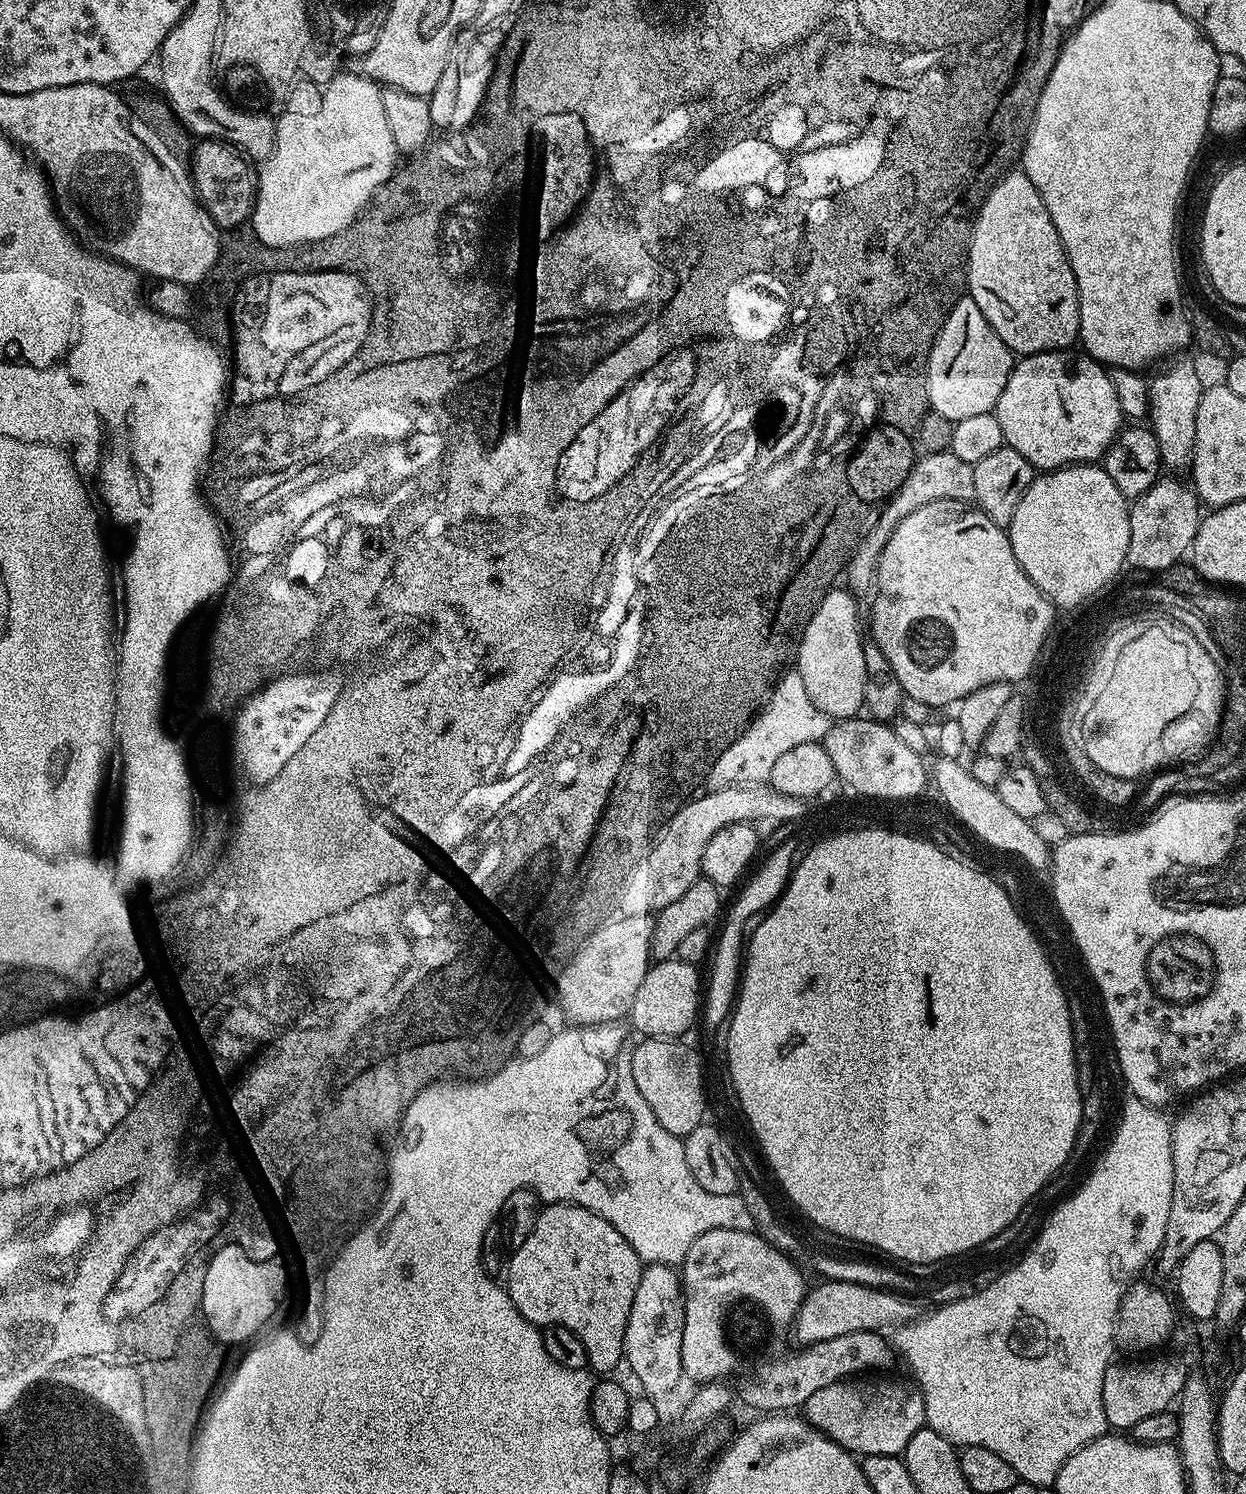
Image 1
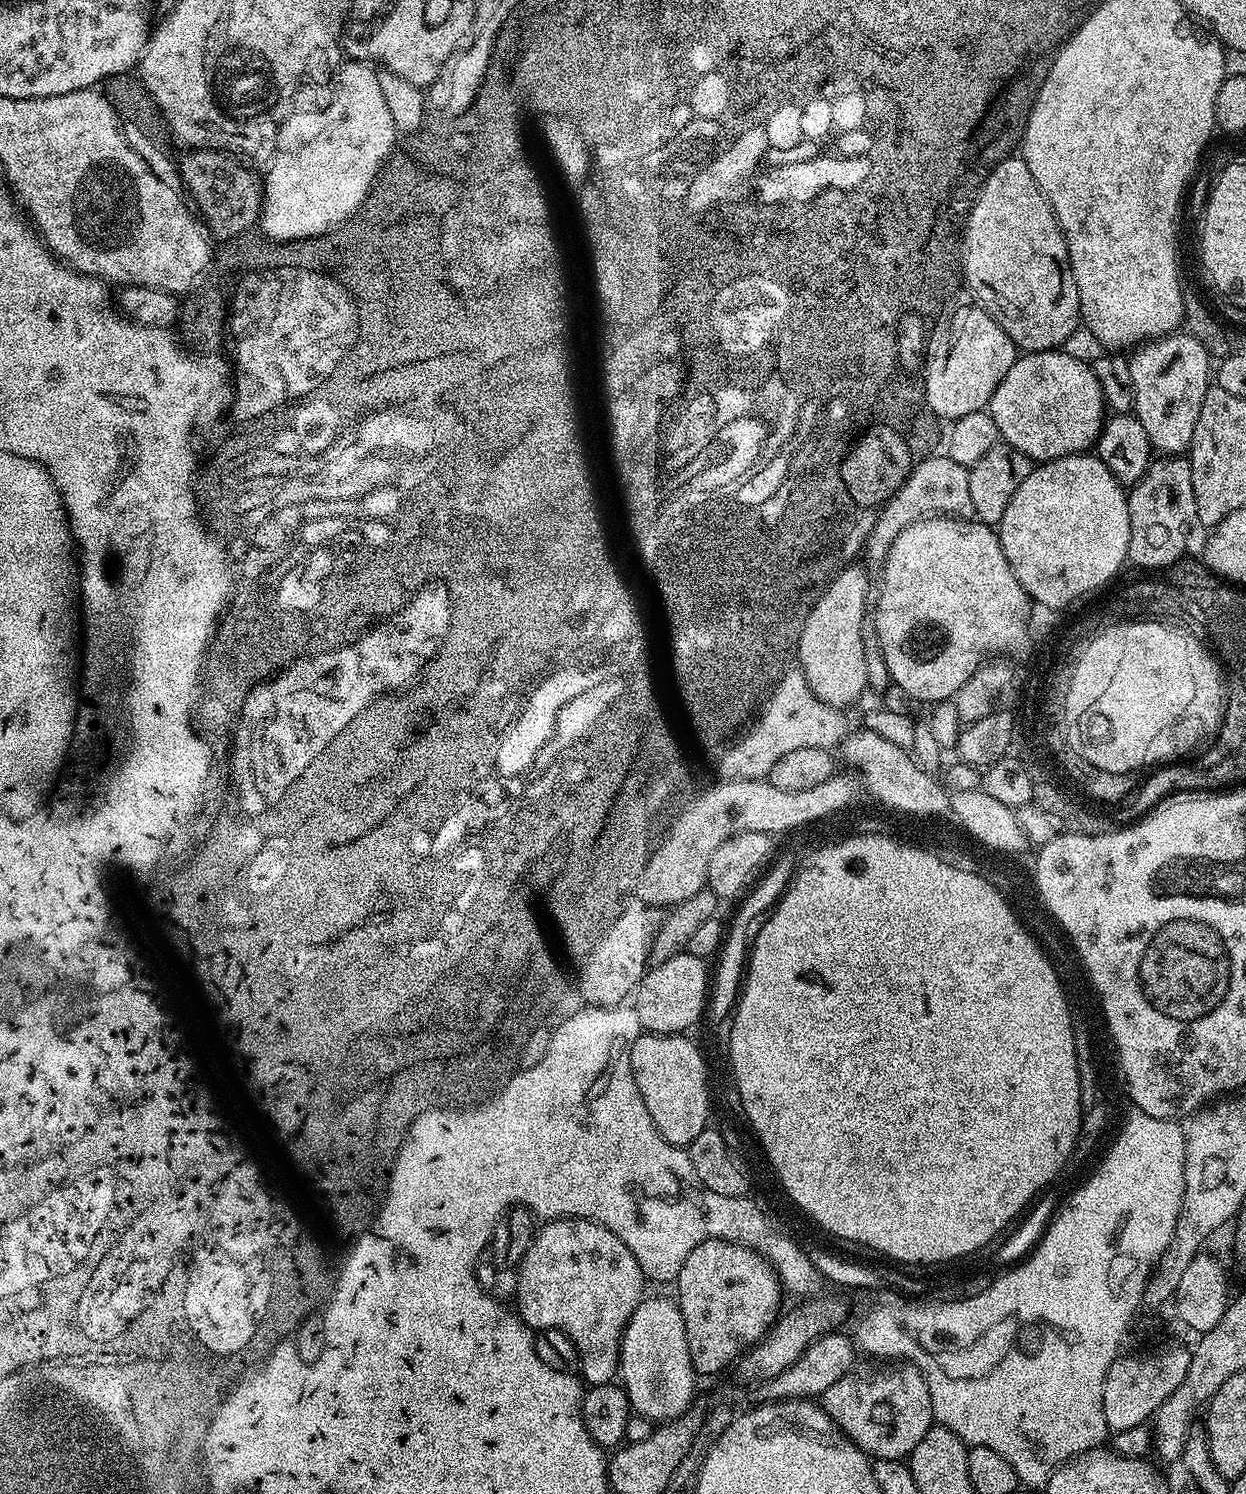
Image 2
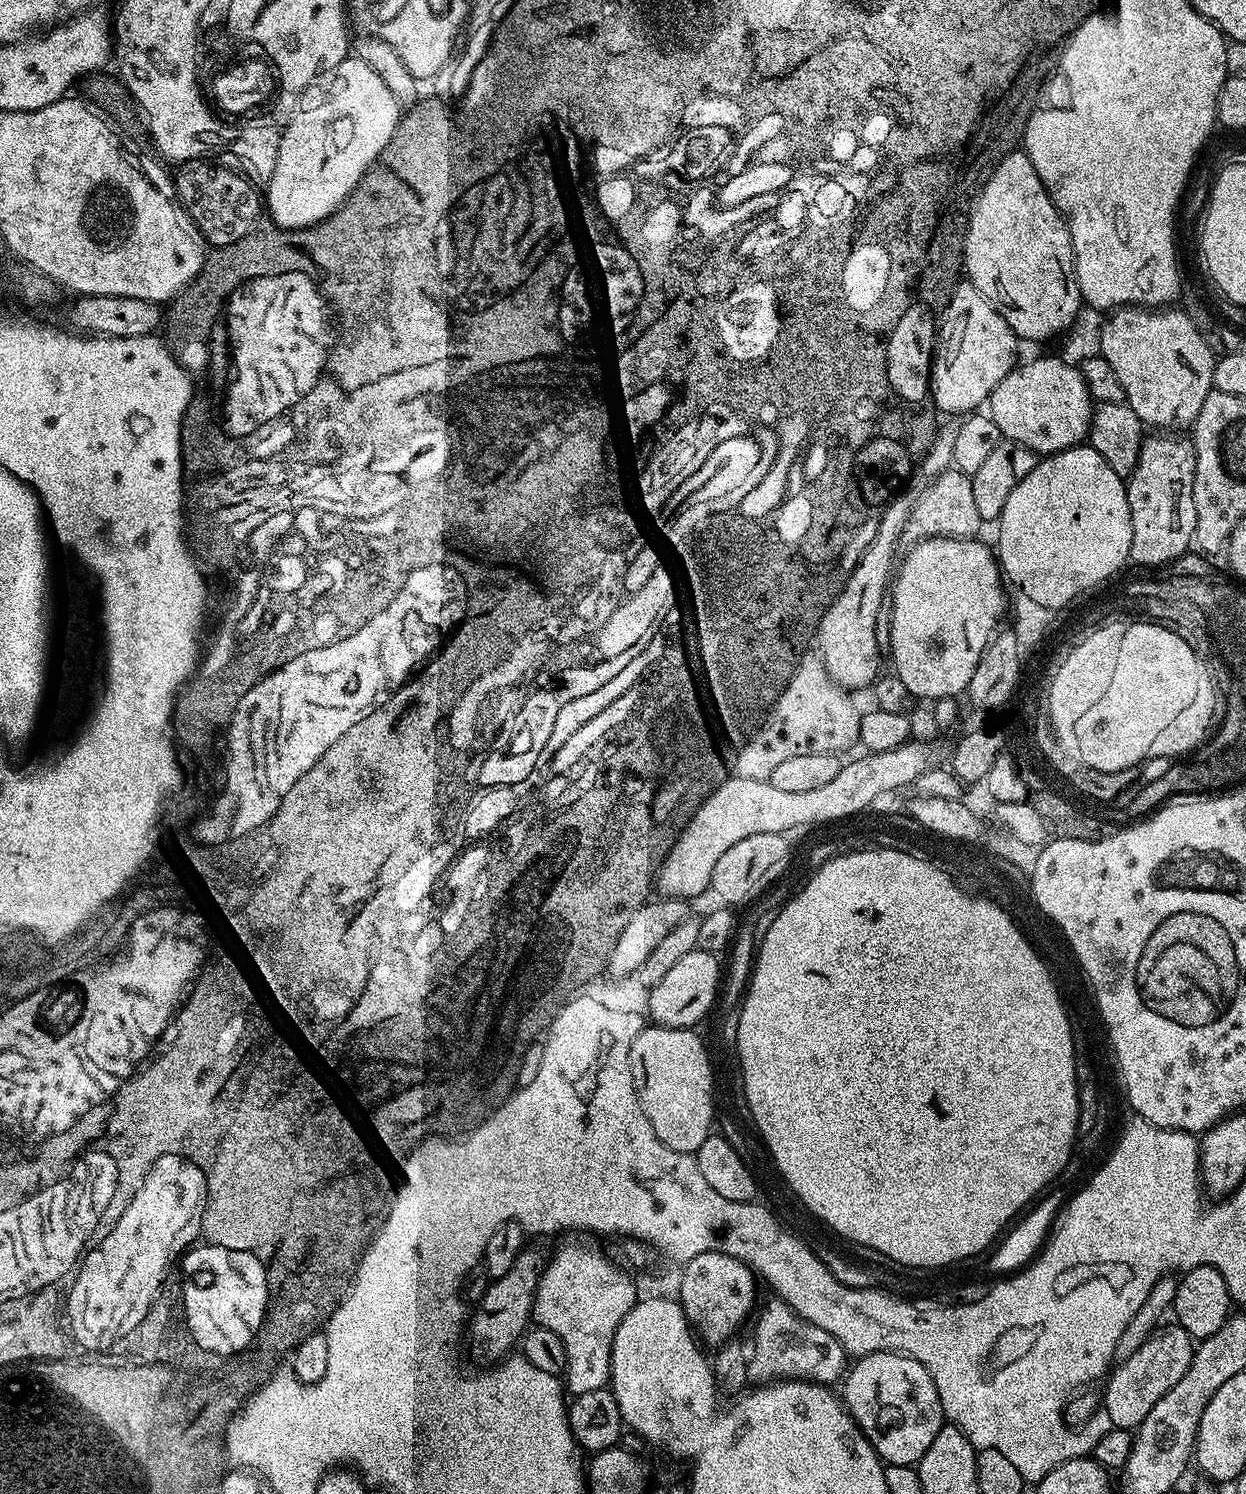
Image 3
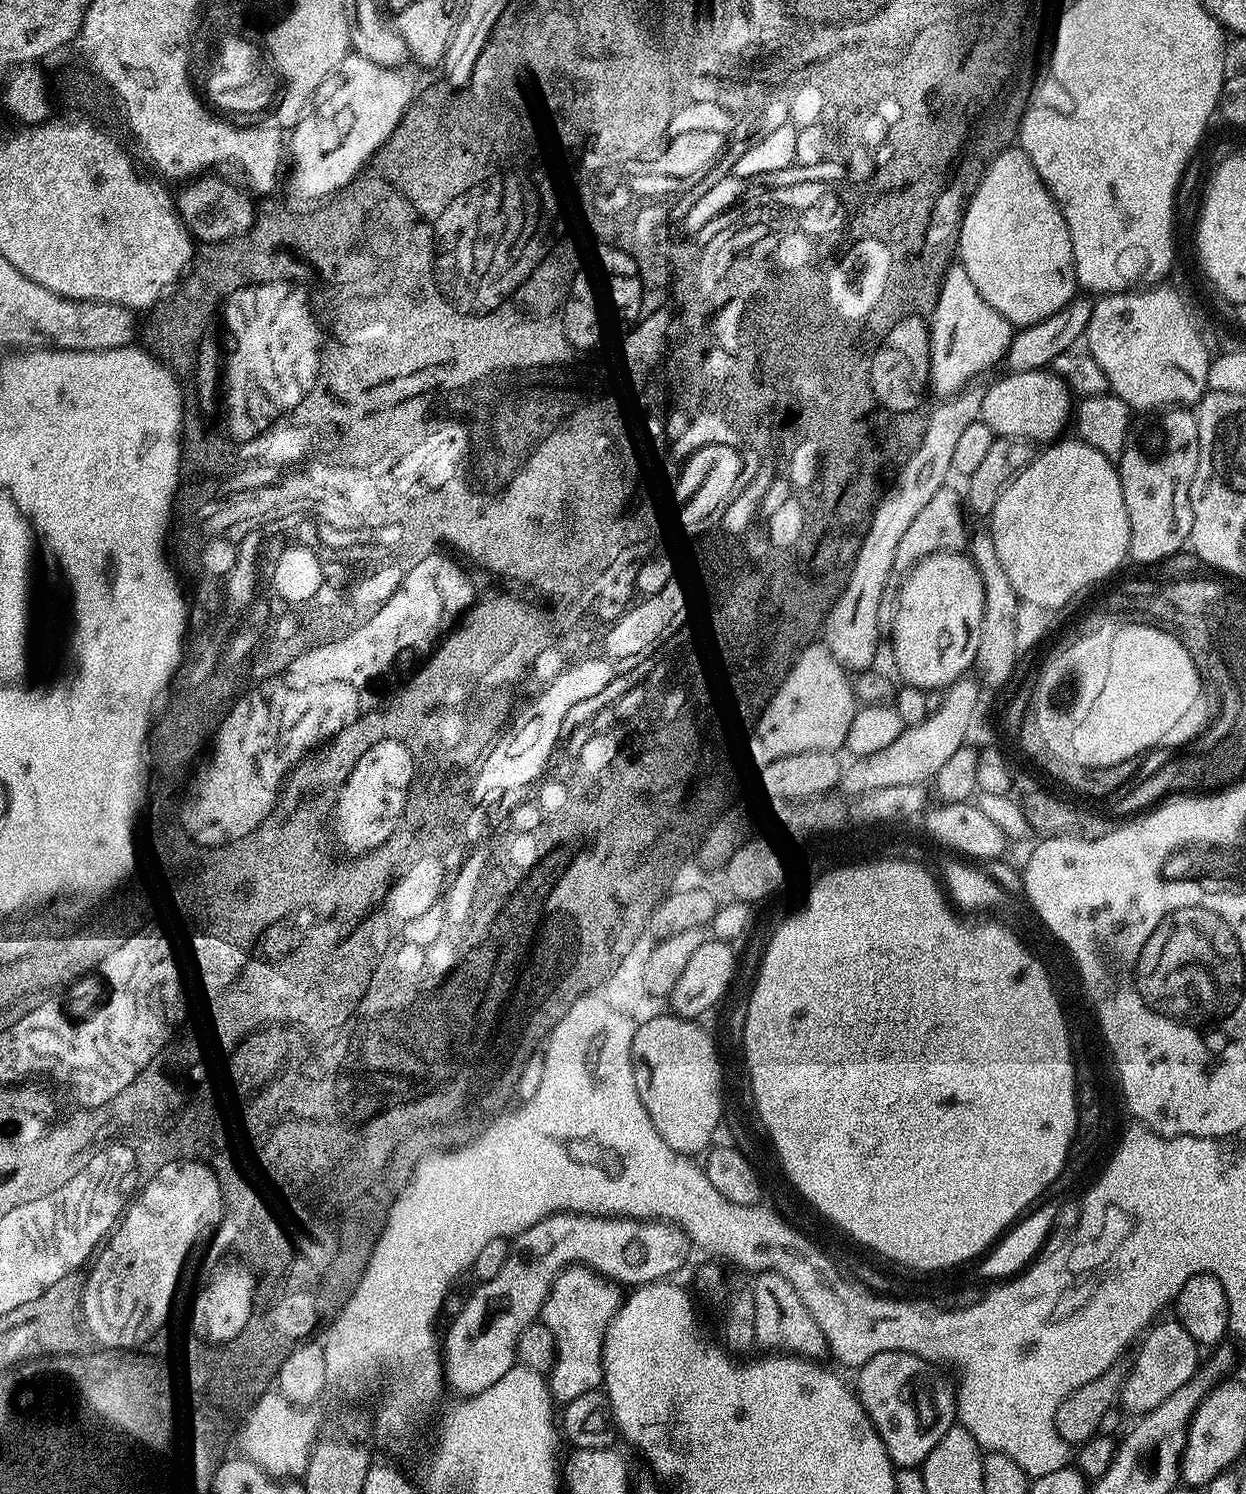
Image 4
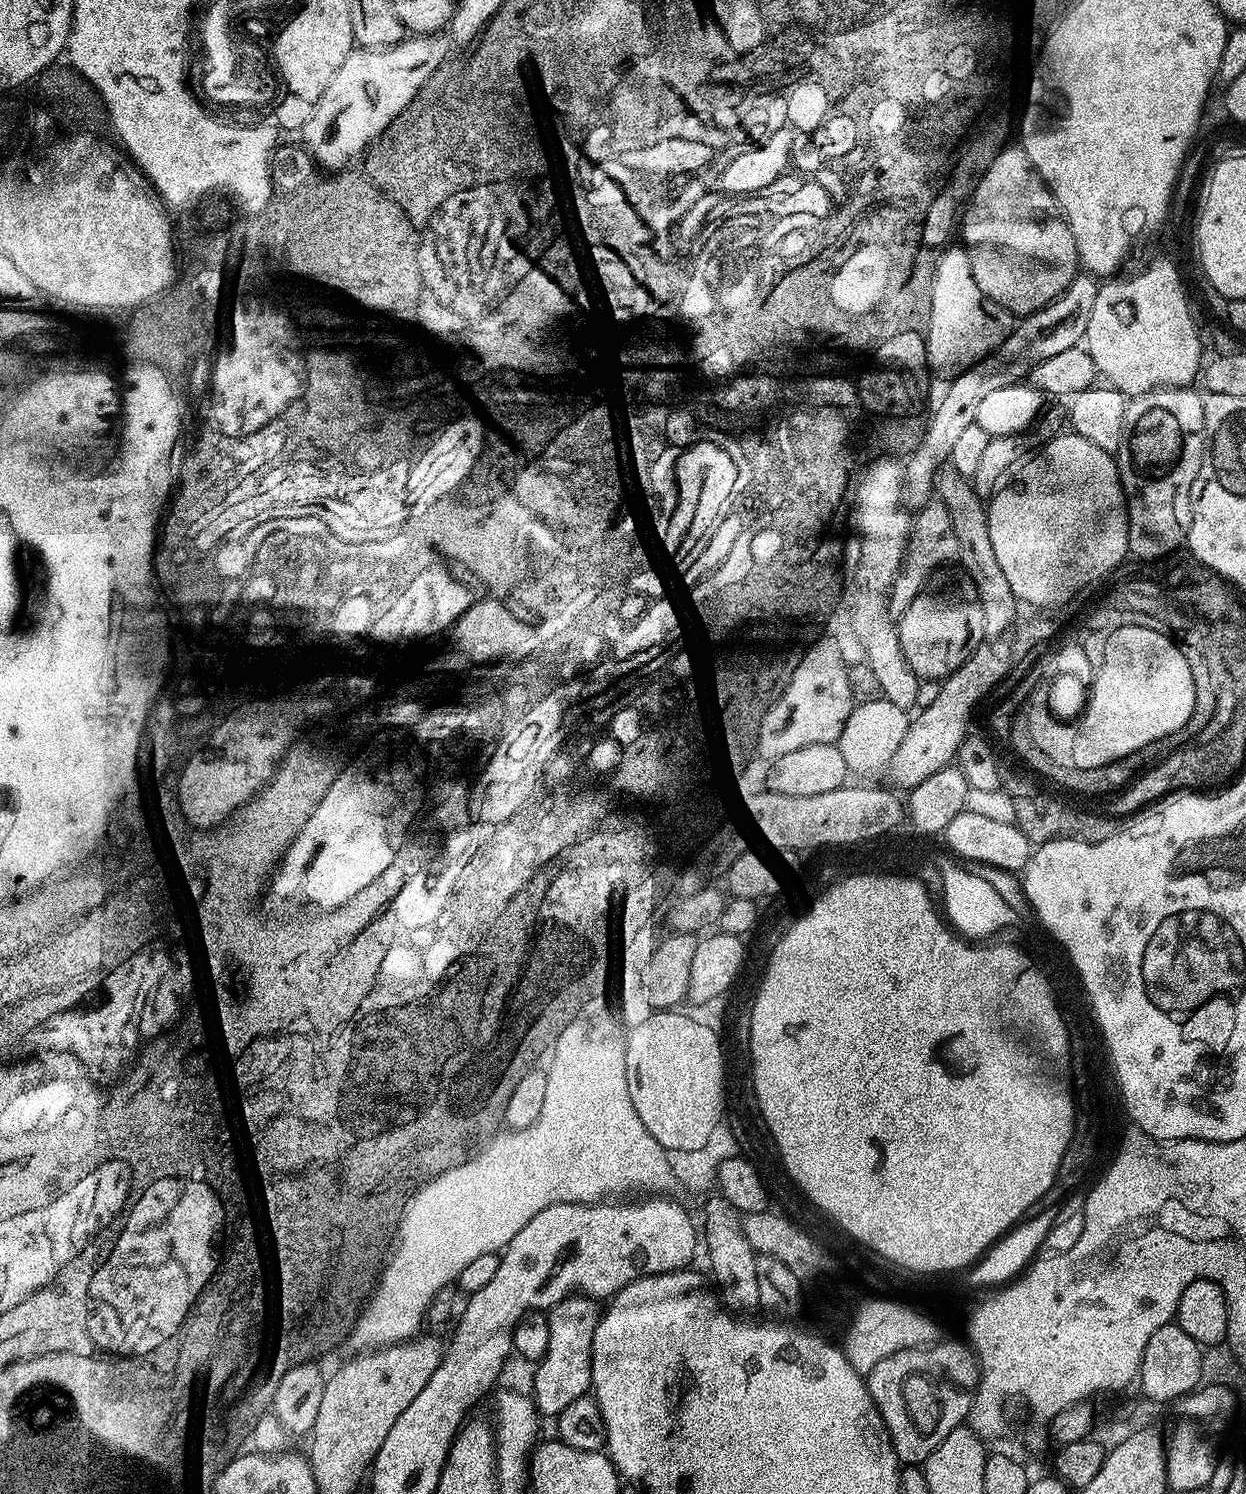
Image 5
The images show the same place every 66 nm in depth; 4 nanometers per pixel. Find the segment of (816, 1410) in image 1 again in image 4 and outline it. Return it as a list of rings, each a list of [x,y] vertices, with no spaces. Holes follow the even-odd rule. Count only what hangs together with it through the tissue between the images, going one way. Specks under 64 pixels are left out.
[[[879,1352],[868,1359],[858,1370],[860,1376],[854,1383],[854,1391],[866,1410],[876,1433],[882,1438],[896,1468],[920,1468],[924,1459],[942,1442],[942,1434],[957,1423],[956,1394],[953,1381],[940,1377],[941,1369],[917,1356],[915,1352]]]

